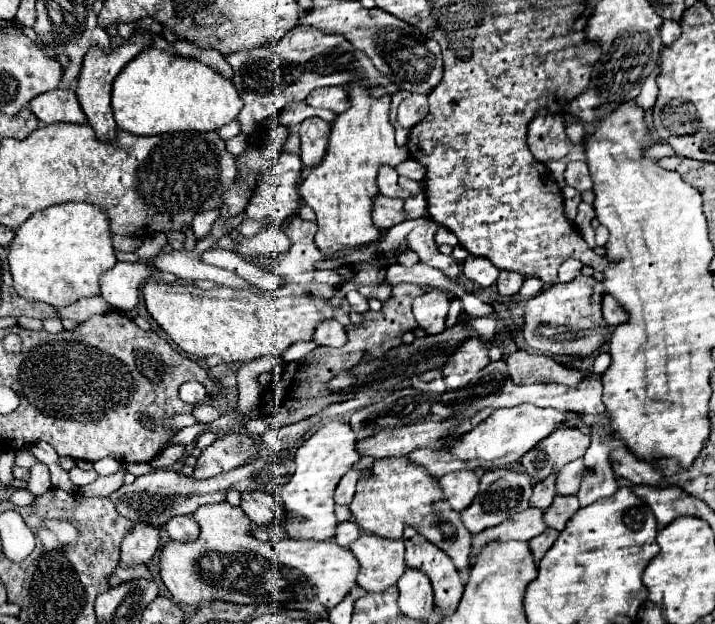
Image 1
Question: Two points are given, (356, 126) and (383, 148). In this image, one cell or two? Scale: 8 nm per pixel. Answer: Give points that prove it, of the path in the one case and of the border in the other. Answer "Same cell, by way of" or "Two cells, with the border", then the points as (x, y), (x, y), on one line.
Same cell, by way of (364, 144)

